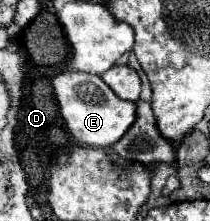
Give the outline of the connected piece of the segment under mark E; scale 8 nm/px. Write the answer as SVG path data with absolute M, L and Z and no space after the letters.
M63 71L55 75L51 83L65 127L69 135L81 145L89 145L89 147L113 145L125 135L125 131L135 121L135 103L125 103L117 99L117 95L103 83L99 75L81 73L81 71L73 71L73 73Z

